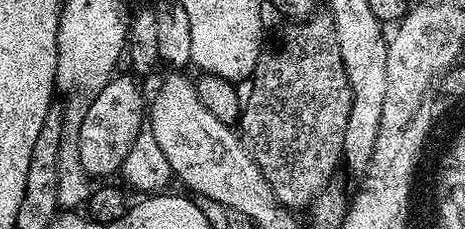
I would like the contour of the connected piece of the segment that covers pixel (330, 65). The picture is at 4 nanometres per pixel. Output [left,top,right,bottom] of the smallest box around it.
[239,19,351,210]

